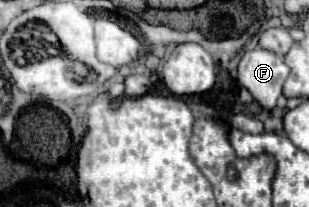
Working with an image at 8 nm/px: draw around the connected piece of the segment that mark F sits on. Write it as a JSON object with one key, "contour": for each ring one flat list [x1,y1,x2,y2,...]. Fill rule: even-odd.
{"contour":[[262,47,246,51,238,65,238,83,246,87,264,109,276,107,288,75,290,67,284,63,284,57]]}

